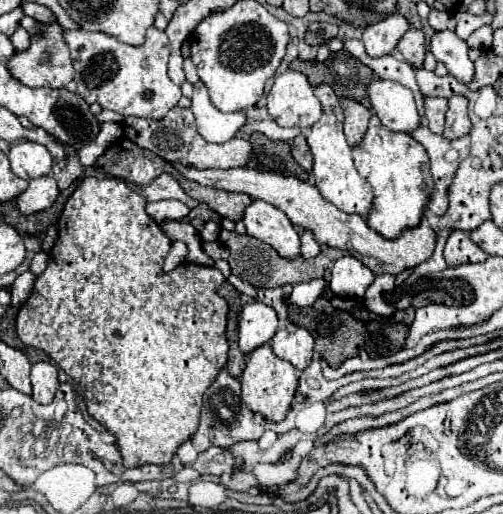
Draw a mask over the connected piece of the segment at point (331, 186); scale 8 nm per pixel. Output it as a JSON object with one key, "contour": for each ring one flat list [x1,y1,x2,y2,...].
{"contour":[[320,84,320,86,312,86,314,95,318,96,318,100,322,102,322,118,312,126,312,132,308,136,308,146,314,158,314,184,320,190,320,194,332,202,334,206,338,206,342,212,356,212,360,216,366,218,366,214,372,208,372,186,368,184,366,178,362,178,354,166,352,154,350,154,350,146,346,144,344,138,344,114,340,106,340,98,336,96,336,92,332,90,332,86,328,84]]}

